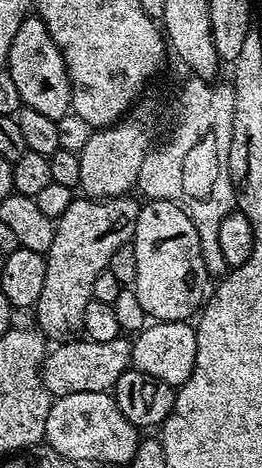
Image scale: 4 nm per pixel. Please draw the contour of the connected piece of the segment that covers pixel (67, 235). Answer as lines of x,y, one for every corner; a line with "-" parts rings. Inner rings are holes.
76,196
70,208
55,219
54,240
46,255
46,281
34,307
35,325
45,339
68,340
83,331
82,316
92,299
94,280
108,269
110,256
135,238
140,207
141,203
132,196
101,199

